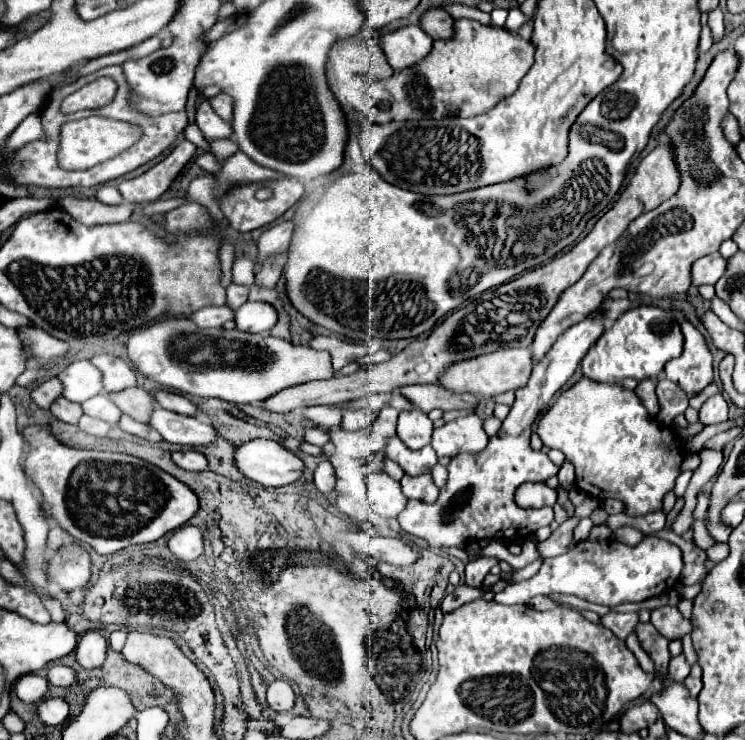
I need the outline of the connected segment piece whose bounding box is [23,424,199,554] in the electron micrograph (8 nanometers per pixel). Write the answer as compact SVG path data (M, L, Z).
M37 424L27 426L23 430L23 438L29 446L23 472L39 488L47 516L55 520L59 526L63 526L79 542L89 544L97 554L113 554L133 544L155 542L163 534L183 526L199 508L199 500L191 488L187 488L177 478L169 476L161 468L151 466L141 458L129 454L117 454L117 452L71 448L61 444L49 432L47 426L37 426Z

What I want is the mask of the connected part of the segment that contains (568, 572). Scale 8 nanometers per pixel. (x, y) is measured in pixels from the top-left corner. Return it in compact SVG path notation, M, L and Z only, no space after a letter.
M647 536L637 546L627 546L617 540L585 540L577 542L569 552L543 560L539 572L523 582L509 582L509 586L495 594L495 600L499 604L529 604L533 596L539 594L575 594L583 600L615 606L623 602L643 602L651 596L661 594L663 590L671 590L681 576L683 568L683 556L681 550L655 536Z

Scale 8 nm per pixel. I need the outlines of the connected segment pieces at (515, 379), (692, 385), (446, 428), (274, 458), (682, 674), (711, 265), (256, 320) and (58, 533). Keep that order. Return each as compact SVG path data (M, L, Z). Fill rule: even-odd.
M509 348L499 350L493 354L483 354L473 360L463 360L457 364L451 364L443 376L441 384L453 392L471 392L471 394L483 394L483 396L497 396L509 390L519 390L523 384L527 384L533 370L533 356L529 348Z
M673 310L685 338L683 352L665 364L665 376L679 384L687 396L703 390L713 380L713 354L705 344L703 334L685 318L683 312Z
M467 414L433 430L433 442L437 456L457 456L459 452L479 452L487 446L489 436L483 430L483 418L479 414Z
M251 440L235 448L239 470L253 482L267 488L293 484L303 474L303 460L273 440Z
M679 654L679 656L675 656L675 658L671 660L669 674L671 674L673 680L685 680L687 674L689 674L689 670L691 670L691 666L687 664L687 660L685 660L683 654Z
M719 252L707 254L705 258L693 264L693 286L715 284L725 274L725 270L727 270L727 258L723 258Z
M245 302L235 312L237 328L243 332L265 334L277 324L277 310L267 302Z
M51 526L51 530L49 530L49 538L47 538L47 550L53 552L53 550L61 548L63 542L65 542L65 530L59 528L59 526Z

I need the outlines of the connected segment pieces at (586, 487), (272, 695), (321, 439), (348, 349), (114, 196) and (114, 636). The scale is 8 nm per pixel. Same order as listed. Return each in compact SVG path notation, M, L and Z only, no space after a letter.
M581 378L569 390L565 390L557 402L539 418L537 434L547 448L561 450L575 466L579 490L601 502L607 498L621 500L625 514L633 518L661 510L665 494L675 488L675 480L681 474L681 464L685 458L685 450L677 432L659 424L633 390L625 390L621 384L599 384L587 378Z
M275 680L267 688L267 704L275 712L287 712L295 706L295 692L289 682L285 680Z
M307 428L305 430L305 440L311 442L311 444L317 444L317 446L323 446L325 442L329 442L329 436L319 428Z
M315 336L309 342L309 346L315 348L315 350L331 352L335 374L339 374L339 370L345 364L349 364L353 360L359 360L359 358L363 358L367 354L363 344L351 344L351 342L345 342L345 340L339 340L339 338L331 338L331 336Z
M111 184L101 186L95 196L97 196L103 204L121 204L121 202L123 202L123 196L119 196L119 190L117 190L115 186L111 186Z
M125 628L113 630L111 636L109 636L109 646L111 646L113 650L121 650L123 644L125 644L125 638L127 638L127 630L125 630Z

